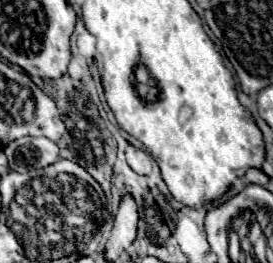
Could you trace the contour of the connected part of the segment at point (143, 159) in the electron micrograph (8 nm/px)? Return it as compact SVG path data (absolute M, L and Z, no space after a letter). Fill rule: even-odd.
M129 145L129 147L125 149L125 159L127 159L129 167L131 167L135 173L139 173L139 175L149 175L149 173L151 173L151 163L153 163L153 159L151 159L151 155L149 155L147 151Z

